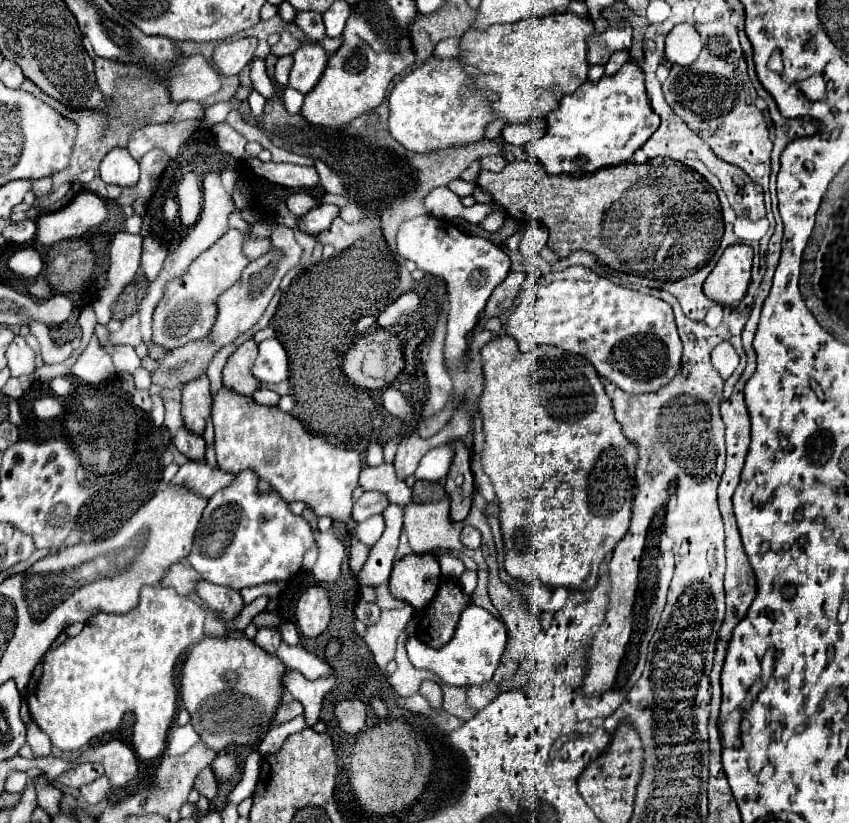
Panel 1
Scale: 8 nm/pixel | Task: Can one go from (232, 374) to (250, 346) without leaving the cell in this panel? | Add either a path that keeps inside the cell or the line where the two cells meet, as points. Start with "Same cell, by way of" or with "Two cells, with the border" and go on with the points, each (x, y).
Same cell, by way of (237, 359)

